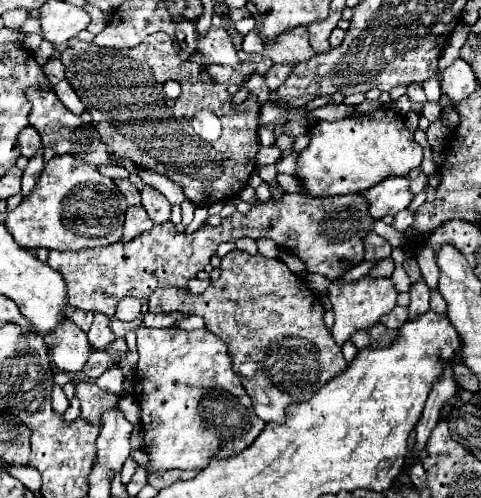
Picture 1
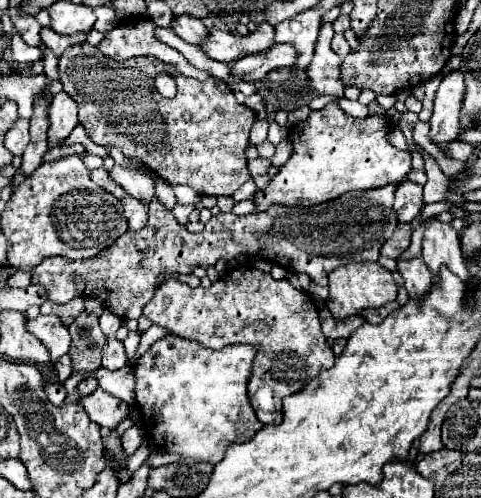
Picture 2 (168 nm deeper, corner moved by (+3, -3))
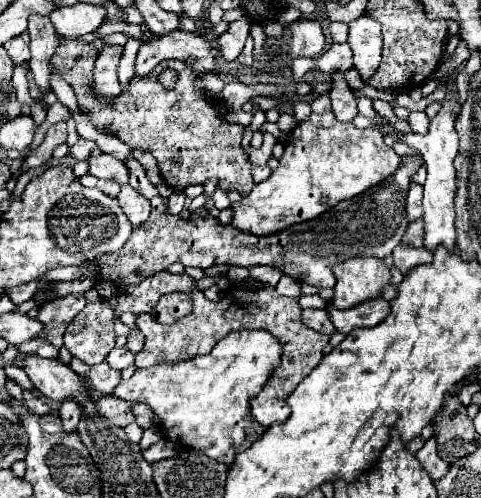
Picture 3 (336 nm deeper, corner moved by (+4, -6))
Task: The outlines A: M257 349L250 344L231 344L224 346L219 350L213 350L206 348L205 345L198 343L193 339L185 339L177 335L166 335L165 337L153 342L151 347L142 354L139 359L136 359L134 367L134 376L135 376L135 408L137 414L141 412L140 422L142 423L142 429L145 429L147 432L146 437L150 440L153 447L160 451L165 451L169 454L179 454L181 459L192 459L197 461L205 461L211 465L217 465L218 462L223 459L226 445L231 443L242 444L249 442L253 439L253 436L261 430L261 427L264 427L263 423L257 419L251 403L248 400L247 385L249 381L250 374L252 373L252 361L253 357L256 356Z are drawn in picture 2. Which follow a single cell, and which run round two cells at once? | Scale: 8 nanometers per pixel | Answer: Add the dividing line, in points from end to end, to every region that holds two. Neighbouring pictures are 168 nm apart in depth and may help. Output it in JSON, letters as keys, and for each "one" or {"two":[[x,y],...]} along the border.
{"A":"one"}

